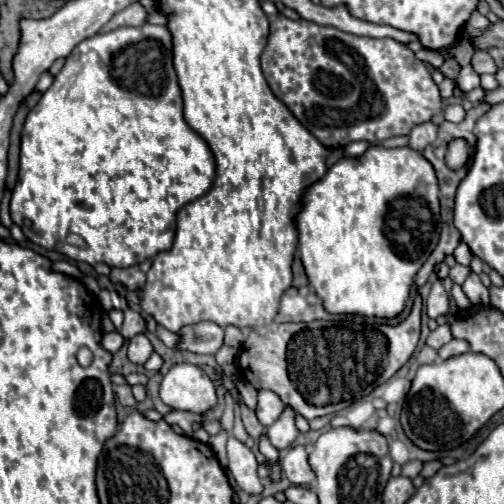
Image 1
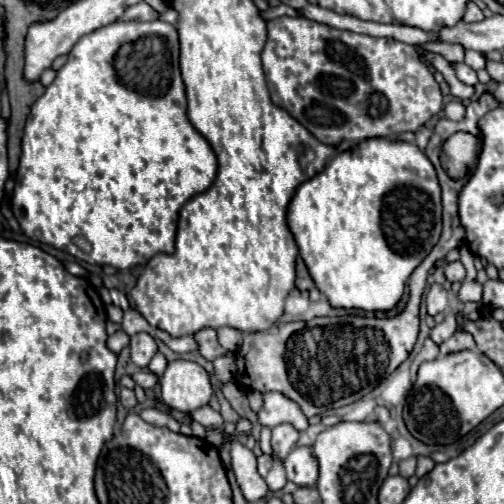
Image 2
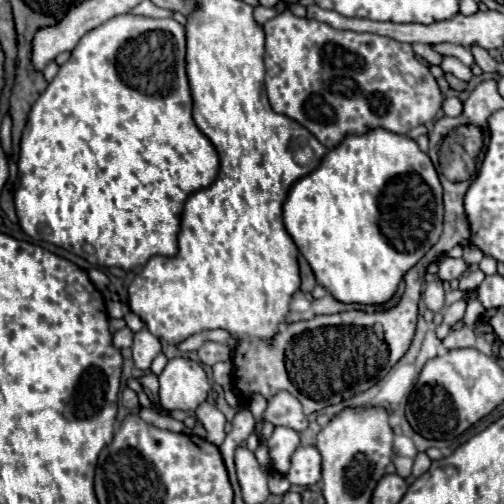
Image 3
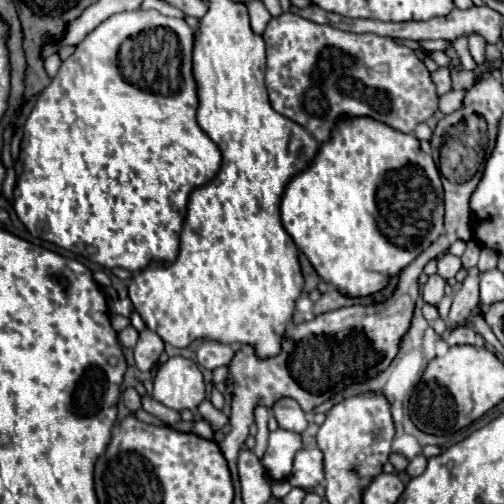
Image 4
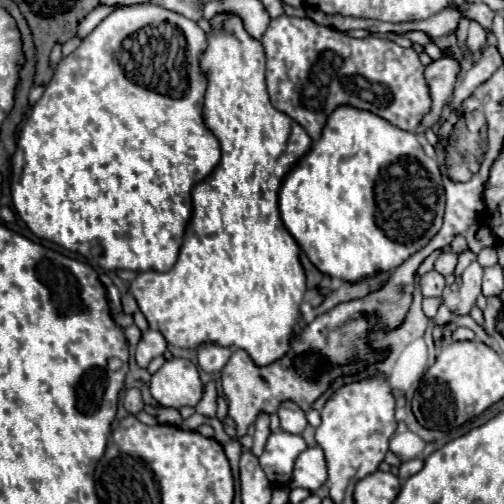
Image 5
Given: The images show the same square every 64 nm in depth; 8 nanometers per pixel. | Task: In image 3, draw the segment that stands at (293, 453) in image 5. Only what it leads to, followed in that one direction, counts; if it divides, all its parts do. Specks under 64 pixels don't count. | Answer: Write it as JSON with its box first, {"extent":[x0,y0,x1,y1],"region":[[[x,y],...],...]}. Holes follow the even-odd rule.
{"extent":[268,426,300,472],"region":[[[276,426],[274,434],[268,440],[272,468],[278,472],[288,472],[290,456],[298,448],[298,444],[300,444],[300,438],[298,438],[296,430],[286,428],[286,426]]]}

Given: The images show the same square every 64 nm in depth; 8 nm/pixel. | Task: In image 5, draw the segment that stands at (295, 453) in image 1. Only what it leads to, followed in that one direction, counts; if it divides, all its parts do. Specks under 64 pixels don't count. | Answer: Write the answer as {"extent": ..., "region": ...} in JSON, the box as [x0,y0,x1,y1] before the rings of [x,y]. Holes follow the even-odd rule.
{"extent":[290,448,326,492],"region":[[[306,448],[294,464],[294,474],[290,488],[306,488],[310,492],[318,490],[326,482],[326,460],[322,448]]]}

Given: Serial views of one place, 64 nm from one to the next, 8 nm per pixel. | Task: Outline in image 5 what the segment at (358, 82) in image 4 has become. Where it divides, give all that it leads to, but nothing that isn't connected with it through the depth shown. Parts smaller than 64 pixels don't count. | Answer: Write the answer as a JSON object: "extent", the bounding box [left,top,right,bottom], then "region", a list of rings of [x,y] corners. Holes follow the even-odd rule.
{"extent":[262,14,432,140],"region":[[[284,14],[268,24],[262,44],[272,106],[296,120],[312,140],[320,140],[328,116],[338,106],[370,110],[408,132],[416,132],[416,126],[432,108],[418,54],[414,48],[400,48],[388,38],[352,38],[308,18]]]}

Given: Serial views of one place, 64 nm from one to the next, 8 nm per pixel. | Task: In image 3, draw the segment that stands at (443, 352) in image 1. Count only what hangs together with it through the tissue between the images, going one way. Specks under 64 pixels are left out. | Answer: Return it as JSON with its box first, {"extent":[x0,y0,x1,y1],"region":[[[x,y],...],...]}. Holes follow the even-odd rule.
{"extent":[442,326,476,350],"region":[[[458,326],[442,342],[444,342],[444,348],[446,350],[454,350],[454,348],[474,348],[476,334],[468,326]]]}

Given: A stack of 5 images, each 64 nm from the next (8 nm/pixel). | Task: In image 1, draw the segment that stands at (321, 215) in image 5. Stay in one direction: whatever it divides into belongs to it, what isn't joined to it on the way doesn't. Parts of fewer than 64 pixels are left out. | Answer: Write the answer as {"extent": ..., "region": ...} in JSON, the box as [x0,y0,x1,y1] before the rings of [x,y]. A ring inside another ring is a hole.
{"extent":[296,146,440,320],"region":[[[370,146],[358,158],[342,158],[336,162],[322,180],[306,190],[296,224],[300,234],[300,260],[326,312],[384,320],[396,318],[406,308],[418,270],[438,244],[440,204],[434,168],[422,154],[408,146]]]}

